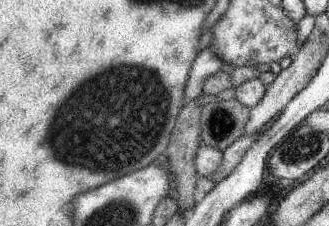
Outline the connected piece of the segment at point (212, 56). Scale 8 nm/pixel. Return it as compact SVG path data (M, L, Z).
M207 47L199 51L199 56L192 64L188 81L186 82L184 104L197 99L203 94L203 85L212 74L221 71L223 61L213 47Z

